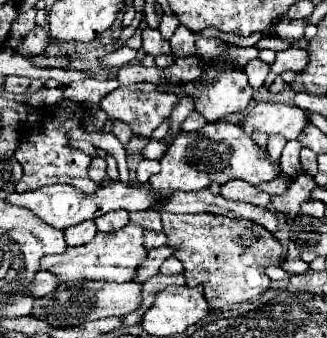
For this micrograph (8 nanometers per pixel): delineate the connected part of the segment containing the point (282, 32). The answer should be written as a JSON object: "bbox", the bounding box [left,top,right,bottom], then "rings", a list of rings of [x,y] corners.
{"bbox":[277,20,307,42],"rings":[[[293,20],[293,22],[289,22],[289,24],[279,24],[279,26],[277,26],[277,36],[279,36],[281,40],[295,42],[295,40],[299,40],[299,38],[303,36],[305,24],[307,24],[307,20]]]}

